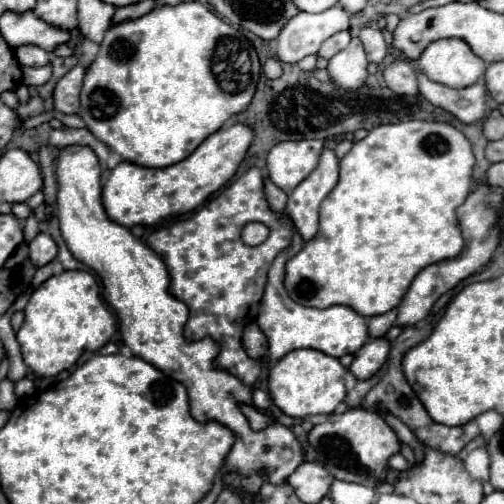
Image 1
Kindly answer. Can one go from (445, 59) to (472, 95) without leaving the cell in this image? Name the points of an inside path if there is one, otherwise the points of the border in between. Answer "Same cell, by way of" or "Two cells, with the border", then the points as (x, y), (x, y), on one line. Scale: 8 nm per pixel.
Two cells, with the border (416, 69), (419, 69), (425, 76), (428, 76), (429, 80), (437, 81), (439, 84), (449, 86), (449, 88), (467, 88), (467, 86), (481, 81)

